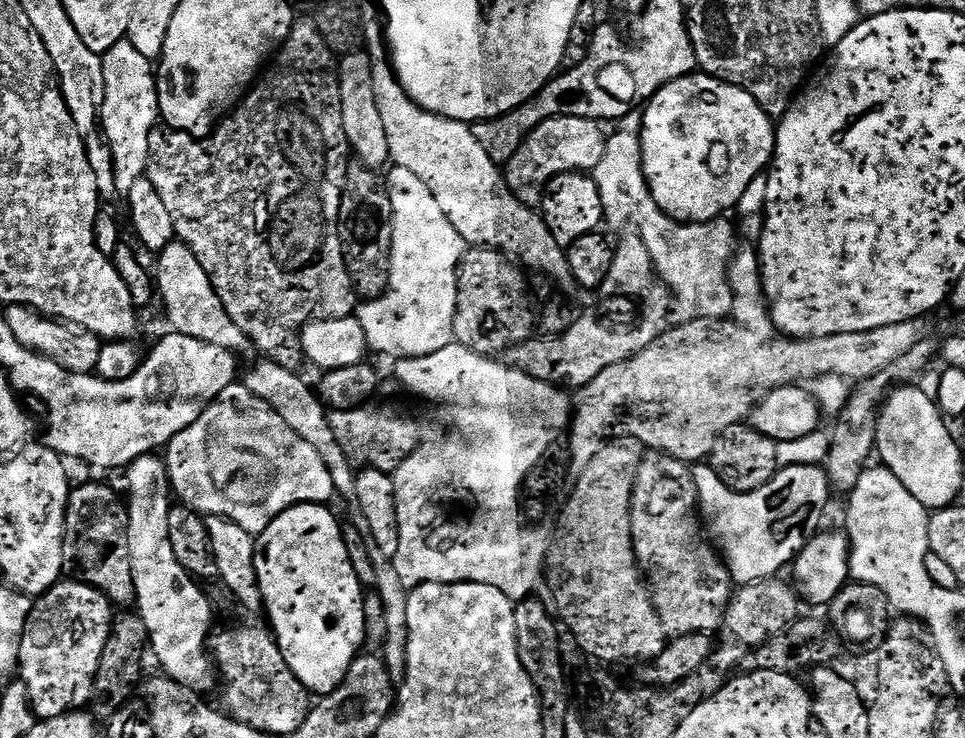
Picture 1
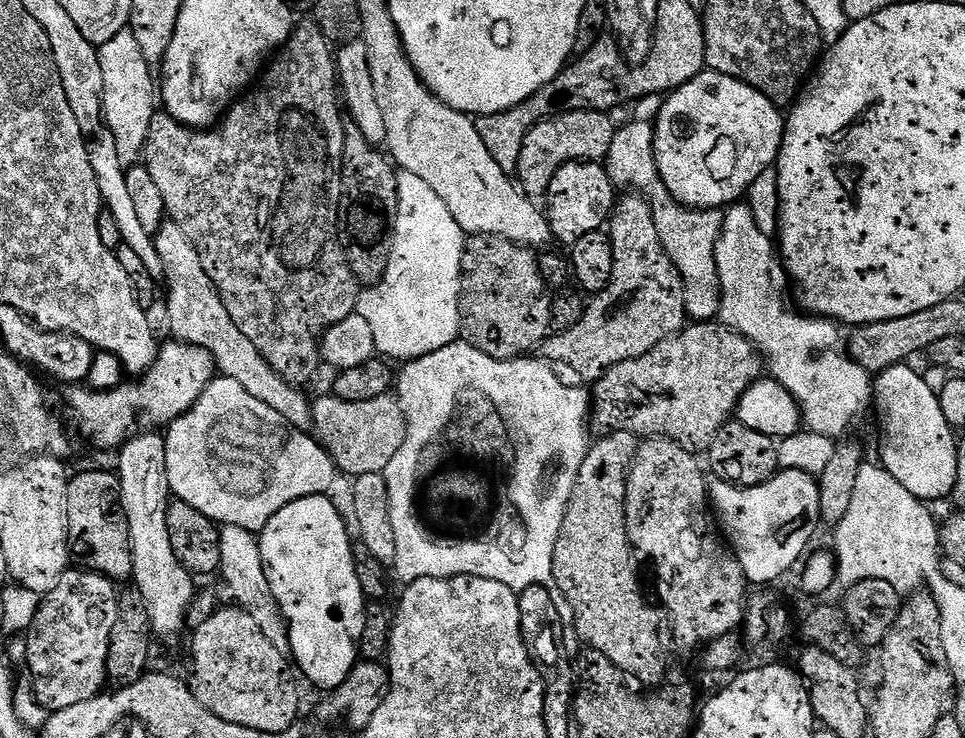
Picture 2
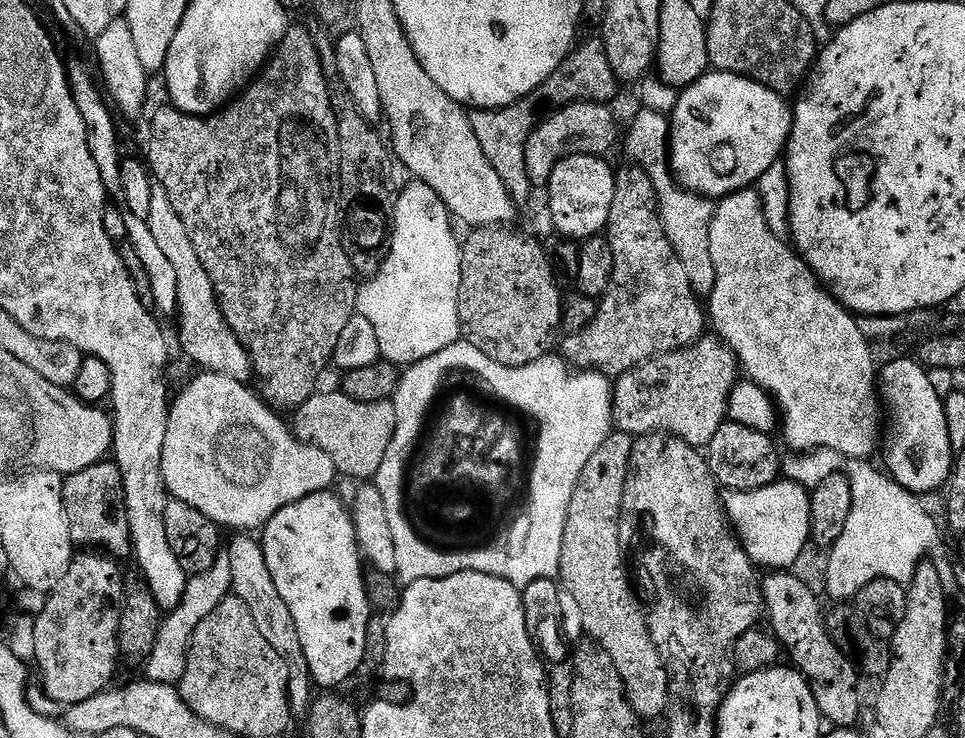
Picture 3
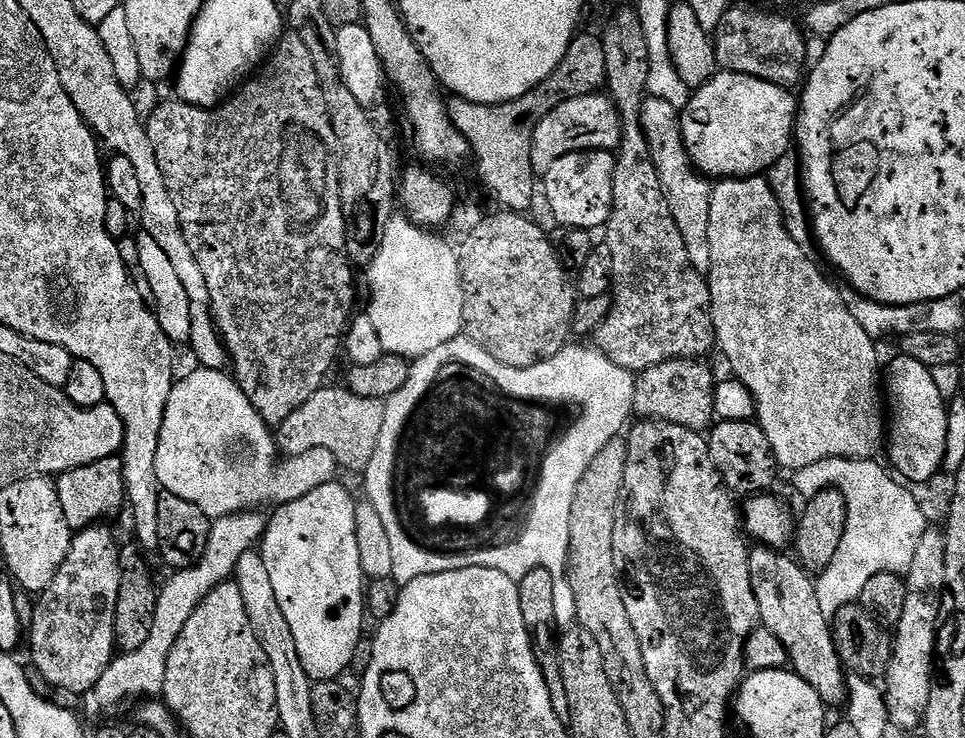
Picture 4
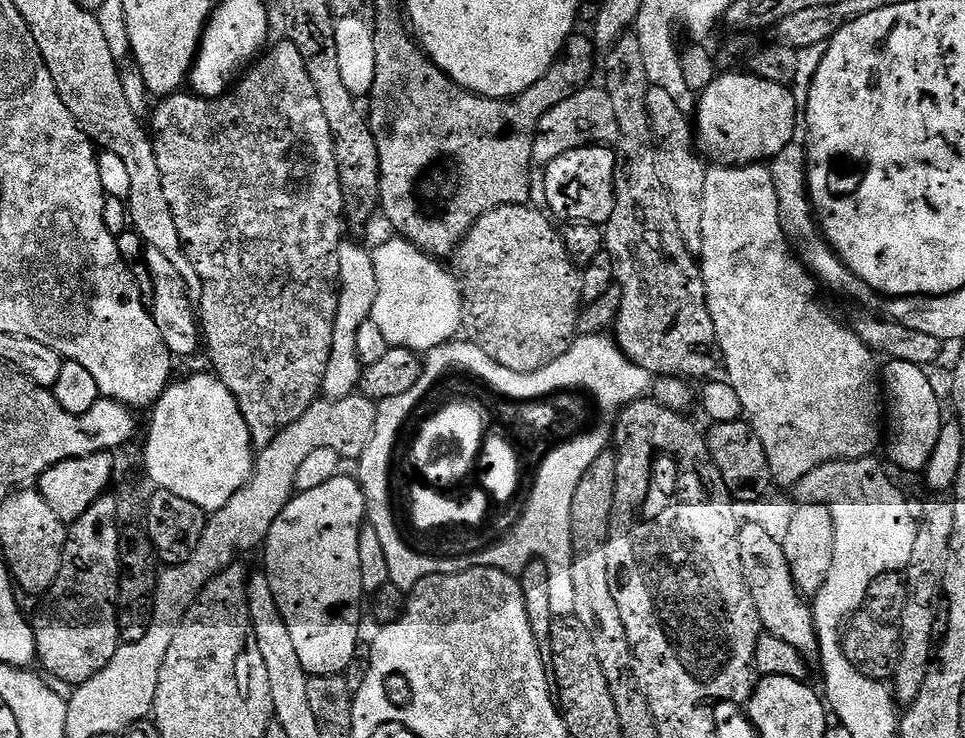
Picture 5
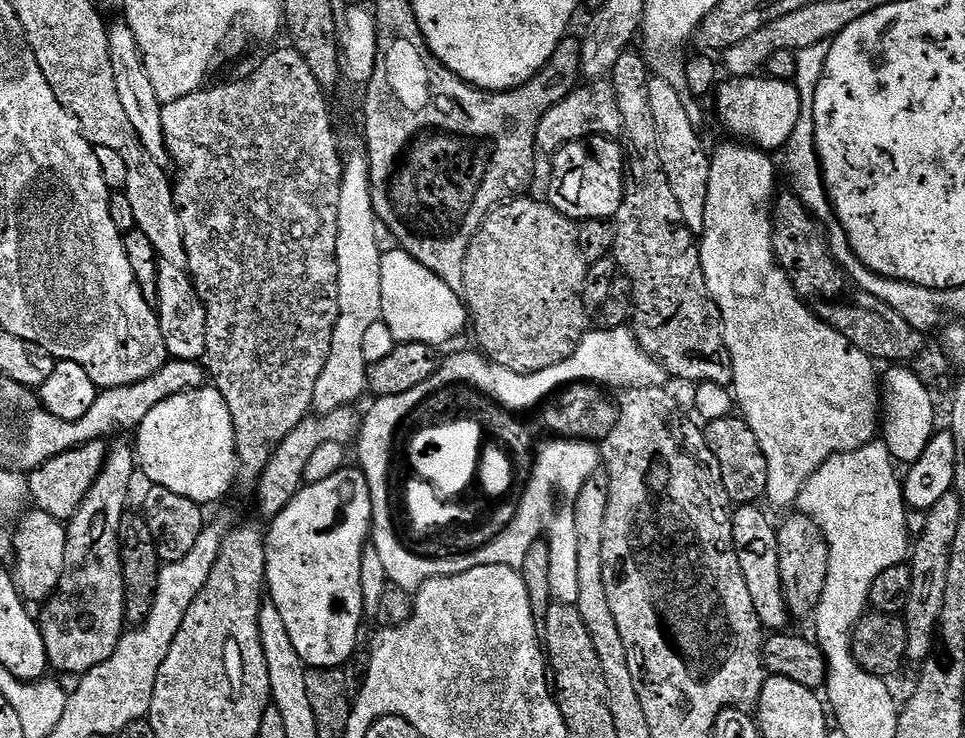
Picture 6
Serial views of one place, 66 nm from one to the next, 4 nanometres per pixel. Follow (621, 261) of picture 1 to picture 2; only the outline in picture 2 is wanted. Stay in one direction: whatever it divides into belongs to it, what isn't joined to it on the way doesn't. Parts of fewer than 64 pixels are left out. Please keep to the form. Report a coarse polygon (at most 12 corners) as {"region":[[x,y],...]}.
{"region":[[643,195],[610,217],[614,274],[538,349],[595,385],[686,327],[684,280]]}

